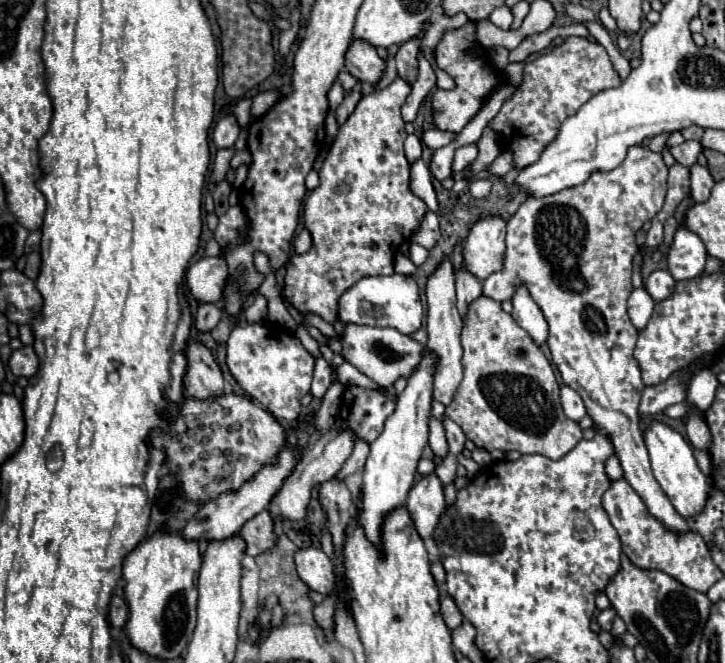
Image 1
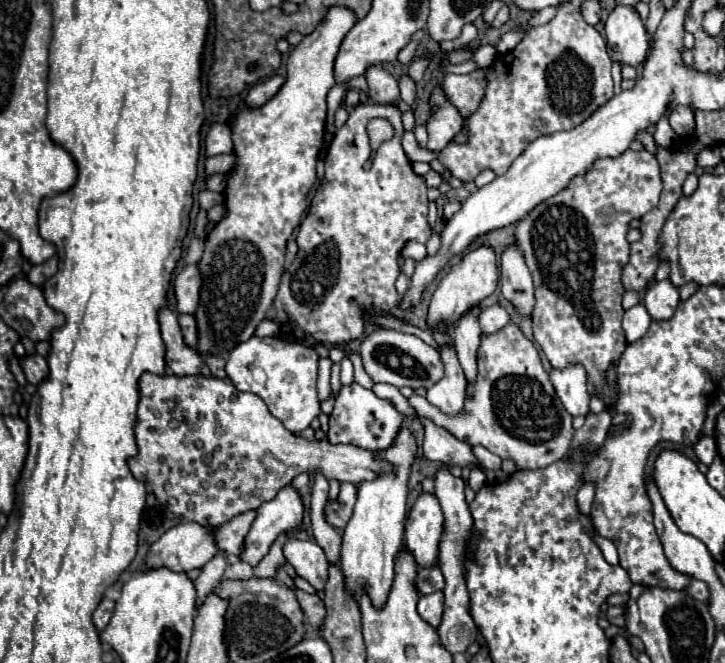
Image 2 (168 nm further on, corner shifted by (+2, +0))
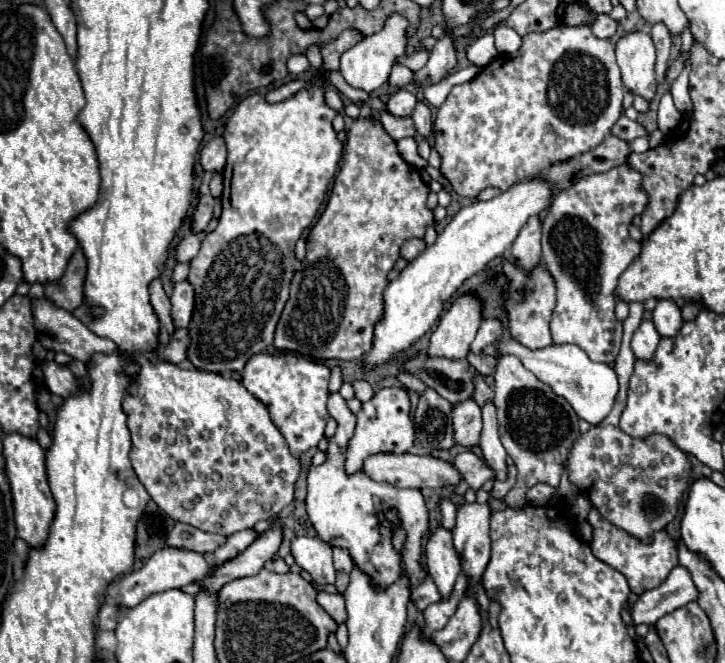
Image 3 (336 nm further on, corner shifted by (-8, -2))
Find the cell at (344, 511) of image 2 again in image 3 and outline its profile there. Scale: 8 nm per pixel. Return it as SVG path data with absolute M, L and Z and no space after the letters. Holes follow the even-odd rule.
M338 392L330 394L328 412L338 422L338 430L330 438L326 462L320 466L310 466L308 496L306 496L308 518L324 542L328 542L332 546L346 548L350 552L354 564L358 568L362 568L372 578L372 582L376 586L388 586L402 574L402 568L398 564L400 556L394 552L392 542L390 542L390 524L384 518L384 510L388 506L394 506L400 512L402 528L406 530L406 548L404 548L406 572L410 576L412 588L416 588L426 576L426 570L420 566L420 554L422 554L420 540L428 532L428 510L424 504L424 496L416 488L400 490L400 488L394 488L384 482L374 482L364 472L346 476L344 452L346 452L346 444L354 432L356 416L346 408L346 400Z

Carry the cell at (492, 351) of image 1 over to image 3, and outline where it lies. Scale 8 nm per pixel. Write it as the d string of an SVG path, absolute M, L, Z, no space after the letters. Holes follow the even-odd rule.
M512 354L498 358L494 372L494 404L498 410L500 442L518 468L518 482L508 492L504 502L512 508L522 508L526 504L526 492L530 486L538 482L558 486L564 470L562 460L566 460L570 444L574 444L574 440L580 436L578 416L564 398L556 396L548 384L542 384Z

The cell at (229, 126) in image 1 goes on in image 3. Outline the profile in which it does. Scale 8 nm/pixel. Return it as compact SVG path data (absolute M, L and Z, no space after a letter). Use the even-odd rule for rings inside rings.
M222 136L212 138L200 152L200 162L204 170L220 172L226 164L226 142Z

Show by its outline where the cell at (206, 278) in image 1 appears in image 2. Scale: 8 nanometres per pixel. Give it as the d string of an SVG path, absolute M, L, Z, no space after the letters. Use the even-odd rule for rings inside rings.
M196 264L184 266L180 274L174 278L174 294L176 294L176 310L178 314L194 314L200 292L200 270Z

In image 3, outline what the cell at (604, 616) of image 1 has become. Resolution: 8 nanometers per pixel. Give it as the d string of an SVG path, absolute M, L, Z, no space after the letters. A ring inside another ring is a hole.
M676 566L666 578L666 582L662 582L658 588L640 594L640 598L632 606L632 624L650 626L664 614L696 600L698 600L698 588L694 586L688 570Z

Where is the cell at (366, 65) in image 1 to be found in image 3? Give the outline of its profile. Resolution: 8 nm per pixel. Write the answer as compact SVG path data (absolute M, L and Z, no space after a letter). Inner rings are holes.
M398 88L396 92L390 94L390 100L386 106L388 106L388 112L394 116L410 116L414 110L414 104L416 104L416 96L406 88Z

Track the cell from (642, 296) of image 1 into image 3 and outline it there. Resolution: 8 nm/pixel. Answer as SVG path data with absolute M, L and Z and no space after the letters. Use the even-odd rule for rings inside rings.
M646 318L638 330L634 332L634 338L632 338L632 350L636 354L636 358L640 360L650 360L656 352L656 346L660 342L660 334L658 330L654 328L654 322L650 318Z

